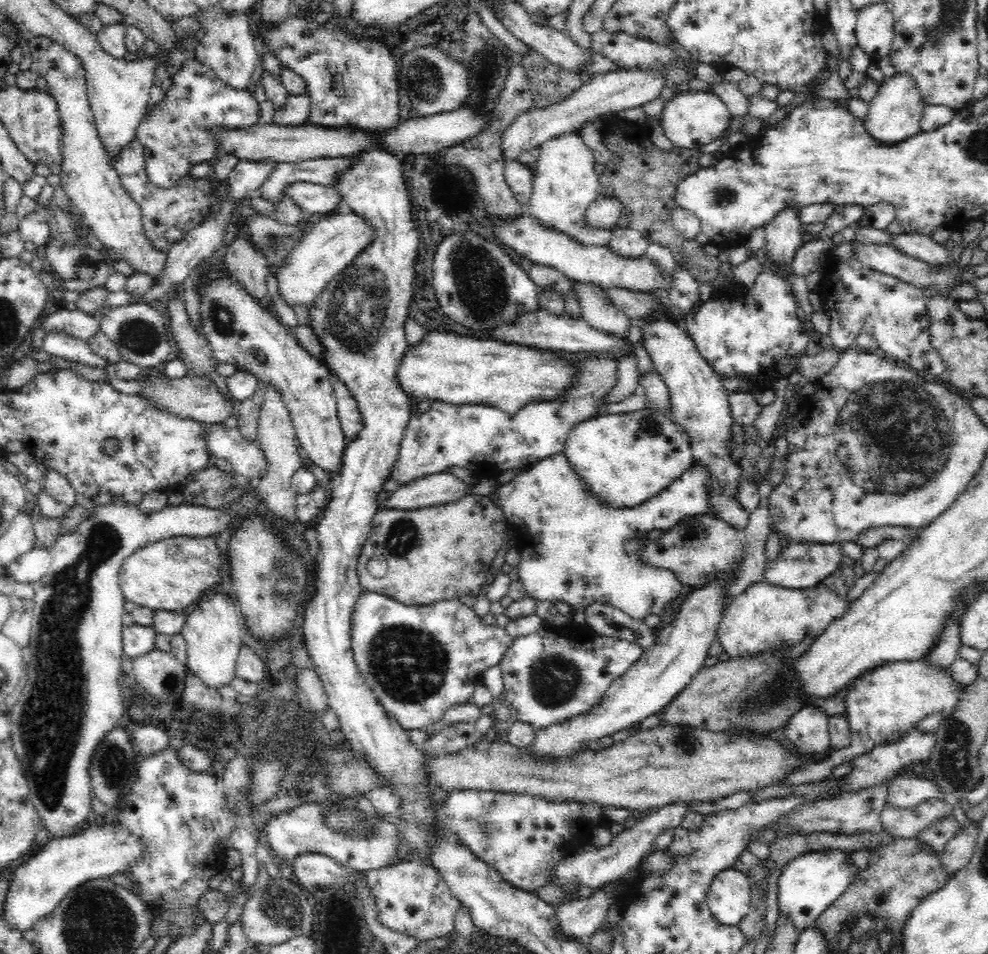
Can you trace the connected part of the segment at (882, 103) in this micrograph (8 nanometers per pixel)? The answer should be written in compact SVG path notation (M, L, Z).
M895 73L886 77L879 85L874 100L869 102L869 107L863 119L866 132L881 146L898 146L923 130L920 128L925 102L919 93L915 82L907 74Z

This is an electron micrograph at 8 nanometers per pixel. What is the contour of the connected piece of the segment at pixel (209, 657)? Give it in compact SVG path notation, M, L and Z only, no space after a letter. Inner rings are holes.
M227 593L202 596L200 603L189 610L181 635L186 641L186 672L194 674L208 688L222 688L236 675L236 660L242 649L243 618L235 600Z

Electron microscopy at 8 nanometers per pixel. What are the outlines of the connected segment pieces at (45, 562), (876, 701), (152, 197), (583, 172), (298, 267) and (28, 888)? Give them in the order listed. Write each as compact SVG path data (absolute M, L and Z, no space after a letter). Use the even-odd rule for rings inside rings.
M47 546L36 547L12 561L3 572L18 583L31 582L34 584L48 572L51 562L50 548Z
M914 660L894 662L874 668L864 674L846 690L846 716L850 721L850 746L834 750L830 756L818 764L806 766L802 772L794 772L780 785L798 785L804 782L818 782L832 778L827 768L850 762L854 757L872 752L879 745L888 745L898 741L916 729L920 720L940 714L950 718L964 694L964 685L952 677L951 667L934 665L932 661Z
M138 137L125 144L114 156L113 167L117 171L122 188L125 193L141 208L141 227L147 243L154 250L168 251L171 245L168 243L165 233L171 228L178 228L183 234L198 228L211 214L212 196L215 183L212 176L201 179L182 179L176 186L160 187L153 185L146 169L146 153L144 145L138 141Z
M579 131L562 133L560 136L548 139L541 144L538 160L533 166L533 187L526 212L541 226L561 232L581 246L607 246L611 237L611 229L590 226L586 221L586 210L590 204L594 204L594 200L600 197L598 194L599 180L595 172L594 155L582 141Z
M342 208L338 213L315 221L305 229L302 240L288 254L286 264L275 272L280 296L288 306L294 303L310 304L334 276L352 264L354 258L374 242L374 238L376 229L372 227L372 223L368 223L368 219L358 215L354 209Z
M116 822L92 828L82 828L70 839L44 844L40 852L21 862L9 889L4 914L11 926L22 932L32 929L34 924L50 915L70 891L88 880L110 879L115 875L126 875L143 860L147 846L143 838L134 835L128 827Z

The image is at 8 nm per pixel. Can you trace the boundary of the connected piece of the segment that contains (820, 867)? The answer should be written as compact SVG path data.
M817 851L795 857L783 866L778 876L778 917L790 923L794 929L806 930L810 924L832 905L848 884L859 873L849 860L848 854L840 851Z

